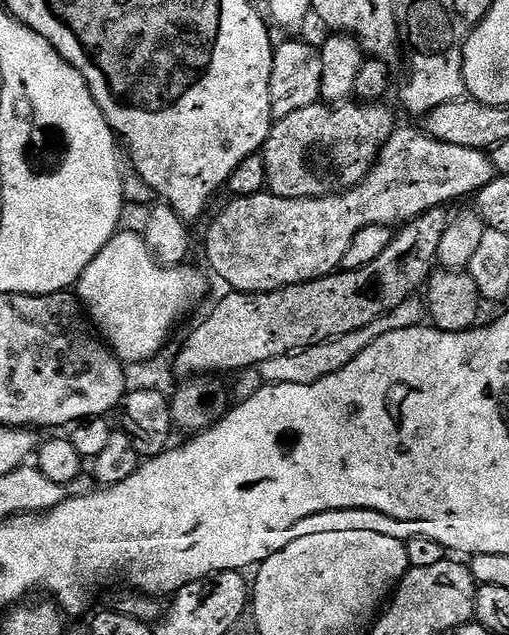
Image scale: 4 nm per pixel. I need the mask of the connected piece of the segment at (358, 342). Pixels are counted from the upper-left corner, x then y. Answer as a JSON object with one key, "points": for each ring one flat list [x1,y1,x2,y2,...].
{"points":[[410,298,386,316,382,316,380,320,375,321,374,324,369,324,358,332,338,336,335,340,326,340,324,344,317,344,314,348,303,348,300,352,294,352,292,356,271,358,259,366,259,373,261,372,262,381,265,384,310,384,311,382,319,382,319,378,323,378,327,374,335,374,340,368,347,366,347,362,351,362,360,352,367,350,367,346,371,346,371,342,375,342,383,334,393,332,397,328,416,328,426,319,426,316,426,305,422,301,420,304,417,298]]}

